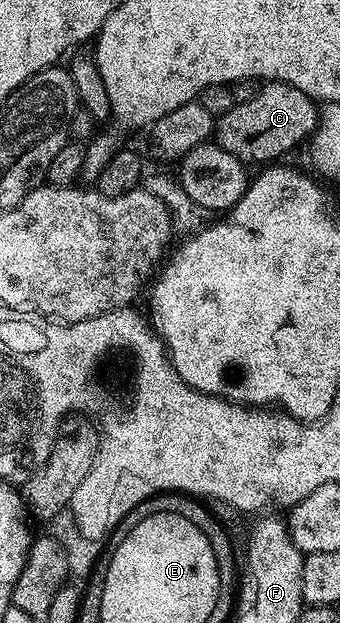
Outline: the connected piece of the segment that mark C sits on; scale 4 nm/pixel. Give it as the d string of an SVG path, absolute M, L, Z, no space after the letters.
M268 81L257 90L254 97L250 97L250 101L235 104L227 113L215 120L214 139L222 149L226 149L226 153L238 157L245 165L268 165L281 160L278 158L287 151L294 150L300 142L301 146L311 136L312 130L316 127L317 114L317 104L306 93L302 93L302 89L294 89L294 85L289 83Z

